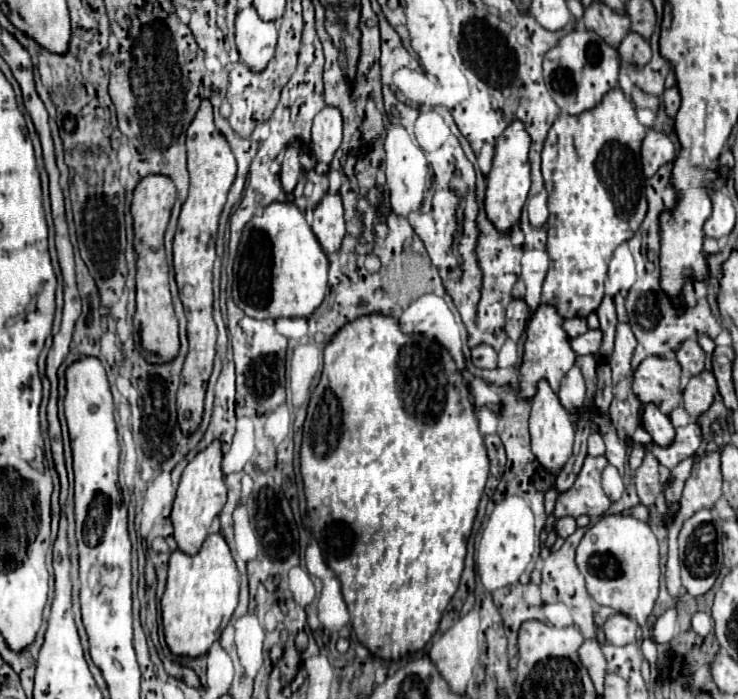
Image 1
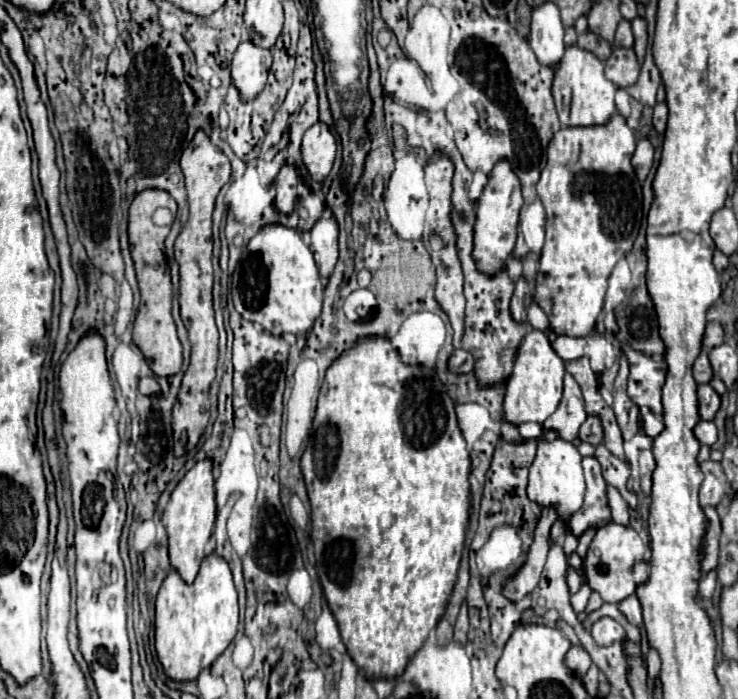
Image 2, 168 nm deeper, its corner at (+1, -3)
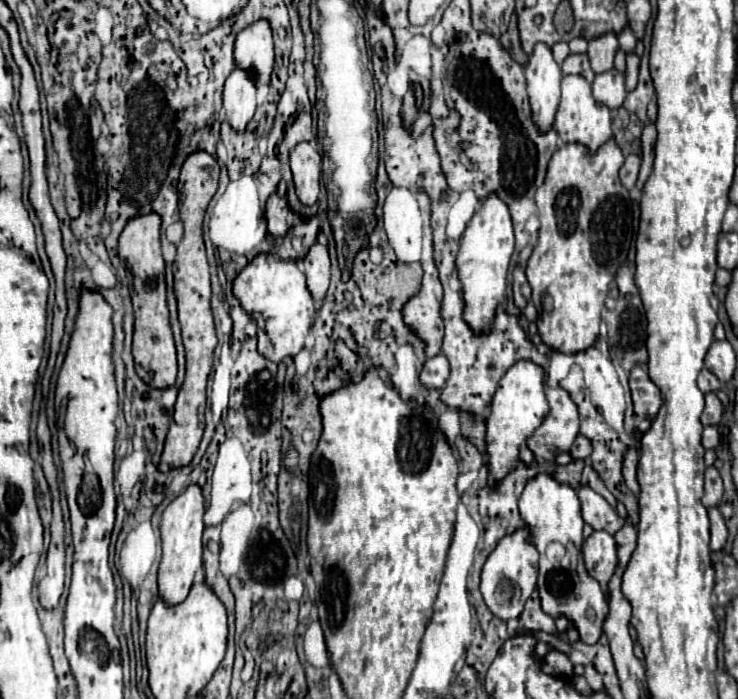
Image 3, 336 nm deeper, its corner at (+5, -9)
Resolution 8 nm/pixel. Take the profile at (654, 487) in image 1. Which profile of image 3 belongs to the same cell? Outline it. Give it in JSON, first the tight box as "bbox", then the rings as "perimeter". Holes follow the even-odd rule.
{"bbox":[622,448,640,494],"perimeter":[[[628,448],[626,458],[624,458],[622,474],[624,474],[626,486],[628,486],[634,494],[640,494],[640,484],[638,484],[638,480],[636,480],[636,470],[638,470],[638,450],[636,450],[636,448]]]}

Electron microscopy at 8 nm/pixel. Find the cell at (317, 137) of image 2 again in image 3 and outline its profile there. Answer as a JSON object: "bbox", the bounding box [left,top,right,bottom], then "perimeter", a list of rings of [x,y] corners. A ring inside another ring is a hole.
{"bbox":[290,142,322,204],"perimeter":[[[300,142],[290,152],[290,168],[294,174],[296,194],[302,204],[314,204],[320,194],[322,156],[314,142]]]}

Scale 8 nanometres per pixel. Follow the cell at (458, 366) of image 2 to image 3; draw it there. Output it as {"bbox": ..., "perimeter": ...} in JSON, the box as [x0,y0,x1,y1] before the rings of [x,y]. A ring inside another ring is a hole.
{"bbox":[420,354,450,388],"perimeter":[[[444,354],[426,360],[420,372],[420,380],[426,388],[442,388],[448,378],[450,378],[450,362]]]}

